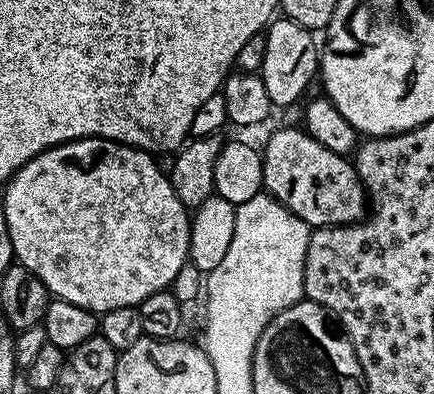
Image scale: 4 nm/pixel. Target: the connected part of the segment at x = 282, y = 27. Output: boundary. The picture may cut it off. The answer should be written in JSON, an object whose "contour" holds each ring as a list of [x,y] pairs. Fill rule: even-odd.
{"contour":[[[278,17],[265,28],[264,65],[260,72],[268,97],[275,108],[290,107],[306,91],[310,82],[315,82],[320,71],[320,43],[315,32],[301,27],[296,21]]]}

